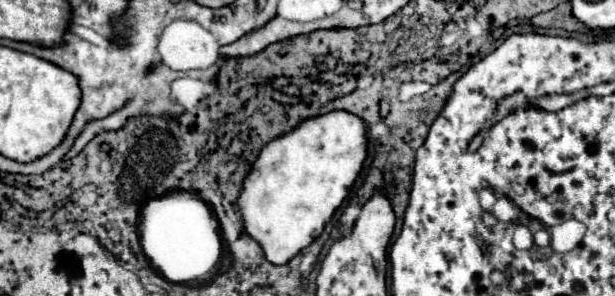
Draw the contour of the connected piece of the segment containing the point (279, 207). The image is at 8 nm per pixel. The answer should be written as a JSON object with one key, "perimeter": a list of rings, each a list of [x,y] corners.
{"perimeter":[[[328,111],[324,115],[308,117],[290,133],[284,133],[264,145],[250,173],[242,181],[238,207],[242,213],[246,233],[260,243],[270,263],[274,265],[288,263],[294,255],[298,255],[322,233],[332,213],[342,205],[344,189],[348,191],[356,181],[364,159],[366,159],[366,127],[360,117],[348,111]]]}

